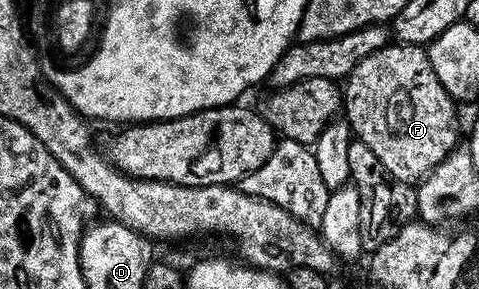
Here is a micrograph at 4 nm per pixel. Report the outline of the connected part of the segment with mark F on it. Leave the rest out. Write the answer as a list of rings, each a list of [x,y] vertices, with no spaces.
[[[388,44],[380,48],[377,52],[373,52],[369,56],[365,56],[365,60],[361,60],[361,64],[357,64],[353,68],[353,72],[348,74],[345,79],[345,93],[343,94],[343,106],[345,107],[345,120],[351,126],[352,135],[358,141],[363,142],[372,150],[373,156],[377,156],[377,160],[381,160],[383,165],[390,174],[397,180],[402,182],[410,182],[418,184],[422,182],[429,172],[433,172],[433,168],[437,168],[437,164],[441,164],[441,160],[445,160],[445,156],[449,156],[451,151],[460,145],[459,142],[459,118],[455,115],[457,103],[454,98],[449,96],[449,92],[440,84],[437,78],[437,72],[431,67],[431,61],[427,55],[426,49],[421,46],[404,46],[402,44]]]

